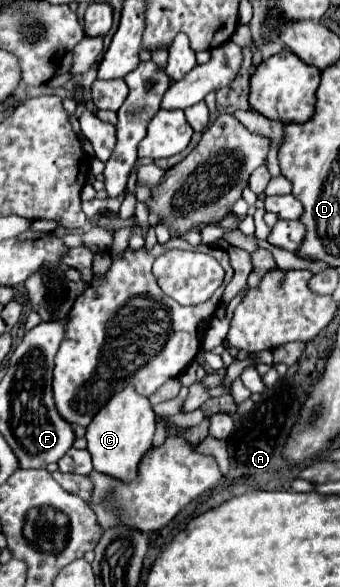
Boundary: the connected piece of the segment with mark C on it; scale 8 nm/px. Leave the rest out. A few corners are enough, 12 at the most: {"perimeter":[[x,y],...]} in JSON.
{"perimeter":[[132,385],[86,427],[94,469],[132,481],[156,413]]}

